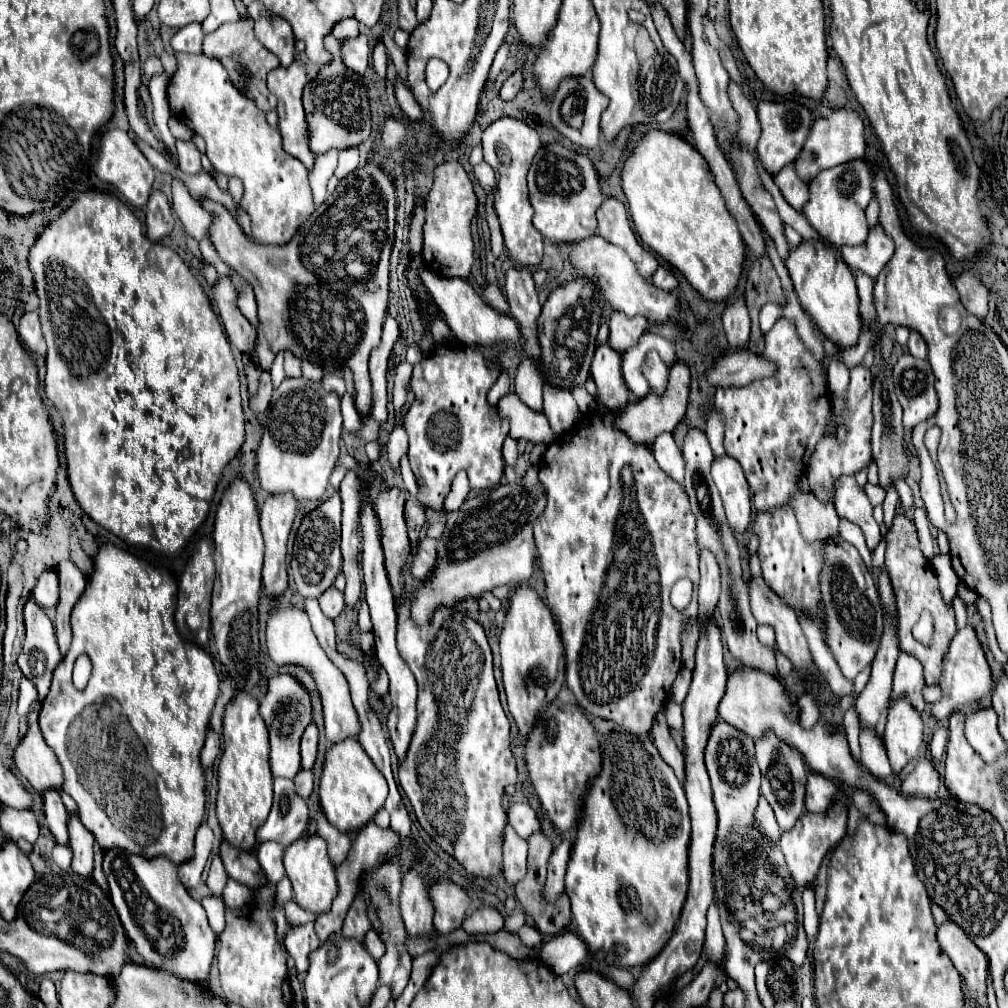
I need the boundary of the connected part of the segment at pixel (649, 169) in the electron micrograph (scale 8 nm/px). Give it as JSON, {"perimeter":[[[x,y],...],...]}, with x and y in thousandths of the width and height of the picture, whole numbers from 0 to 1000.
{"perimeter":[[[645,130],[643,134],[639,134],[633,140],[629,152],[619,162],[617,188],[625,203],[631,231],[645,249],[671,265],[683,277],[683,281],[702,299],[720,299],[730,289],[738,265],[740,243],[734,235],[730,217],[718,203],[702,162],[679,136],[659,130]]]}

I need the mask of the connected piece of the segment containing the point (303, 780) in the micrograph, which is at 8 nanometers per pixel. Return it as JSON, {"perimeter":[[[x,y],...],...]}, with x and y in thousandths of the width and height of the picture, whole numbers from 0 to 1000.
{"perimeter":[[[298,763],[298,767],[292,771],[292,779],[294,779],[296,789],[300,789],[302,793],[306,793],[308,787],[310,787],[310,781],[312,781],[312,769],[310,769],[310,765]]]}

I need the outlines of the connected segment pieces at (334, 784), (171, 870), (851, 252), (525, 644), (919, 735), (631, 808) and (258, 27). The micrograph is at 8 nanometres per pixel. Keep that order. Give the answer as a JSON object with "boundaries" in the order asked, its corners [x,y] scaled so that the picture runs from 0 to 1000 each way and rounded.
{"boundaries":[[[[345,731],[325,743],[317,773],[317,799],[331,820],[335,820],[341,826],[357,824],[379,803],[383,789],[385,779],[379,767],[369,759],[361,743],[357,743],[353,731]]],[[[109,842],[103,846],[103,866],[127,934],[143,953],[153,957],[153,961],[173,965],[177,971],[204,979],[212,951],[214,926],[206,918],[200,898],[192,894],[179,876],[175,858],[165,850],[145,852],[121,842]]],[[[873,223],[865,225],[861,231],[861,237],[851,247],[835,247],[835,257],[841,261],[845,269],[855,269],[861,275],[869,277],[875,265],[885,257],[887,251],[887,239],[873,227]]],[[[514,582],[506,594],[502,618],[496,630],[496,652],[498,652],[498,670],[500,670],[500,684],[504,691],[504,703],[514,719],[514,725],[518,731],[524,731],[528,725],[532,707],[542,697],[548,697],[560,680],[560,642],[556,636],[556,628],[552,622],[552,616],[546,608],[546,604],[540,600],[540,596],[534,592],[534,588],[528,582]]],[[[893,693],[881,705],[881,715],[877,721],[877,737],[887,769],[891,769],[903,755],[913,751],[919,739],[917,719],[909,703],[899,693]]],[[[609,725],[605,727],[599,735],[597,735],[597,767],[587,775],[581,793],[579,793],[579,814],[573,816],[573,828],[567,840],[567,848],[563,854],[563,862],[562,862],[562,886],[565,890],[567,896],[567,908],[573,920],[573,926],[577,928],[577,932],[581,934],[583,941],[593,947],[599,955],[605,957],[613,957],[613,959],[629,959],[629,957],[639,957],[643,953],[647,953],[657,939],[663,936],[663,932],[669,926],[669,918],[675,910],[679,892],[681,892],[681,884],[683,884],[683,838],[685,838],[685,809],[683,809],[683,797],[681,797],[681,789],[677,783],[677,777],[671,773],[667,761],[663,761],[653,743],[643,735],[637,733],[629,727],[615,727]]],[[[258,1],[248,3],[246,13],[252,19],[252,33],[256,41],[278,59],[280,66],[290,64],[294,61],[294,53],[292,53],[292,35],[288,25],[278,17],[270,17],[268,21]]]]}

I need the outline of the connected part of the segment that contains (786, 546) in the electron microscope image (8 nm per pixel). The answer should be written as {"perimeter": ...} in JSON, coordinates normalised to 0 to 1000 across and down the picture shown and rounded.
{"perimeter":[[[778,501],[770,507],[752,509],[748,515],[748,529],[754,533],[752,543],[752,555],[756,561],[756,566],[760,568],[762,580],[768,584],[770,590],[776,592],[780,600],[784,600],[790,606],[802,606],[808,610],[813,610],[813,564],[815,564],[815,537],[800,539],[794,531],[790,511],[788,507]]]}

